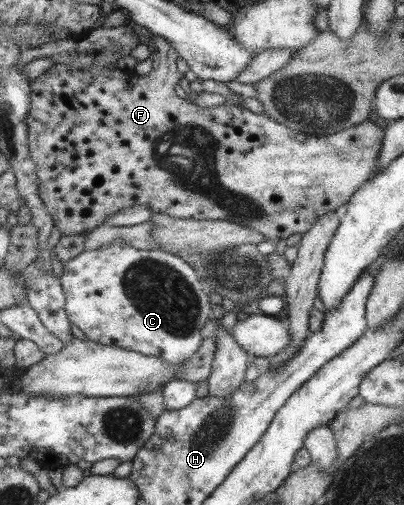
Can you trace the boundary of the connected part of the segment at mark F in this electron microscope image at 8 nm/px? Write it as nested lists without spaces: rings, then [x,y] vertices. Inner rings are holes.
[[[152,34],[151,37],[148,37],[149,41],[146,44],[149,57],[152,60],[151,70],[147,75],[139,76],[135,75],[133,71],[128,73],[128,85],[126,85],[126,73],[124,71],[120,71],[120,69],[116,69],[116,67],[112,67],[112,64],[108,64],[106,66],[98,66],[96,64],[90,64],[90,66],[84,66],[84,68],[70,68],[68,64],[52,64],[45,72],[41,75],[38,75],[32,82],[29,83],[29,115],[26,116],[26,125],[28,126],[28,135],[29,135],[29,157],[32,159],[32,162],[37,167],[37,178],[38,178],[38,195],[44,205],[44,207],[49,212],[49,216],[52,218],[53,223],[58,229],[59,233],[62,236],[68,235],[77,235],[82,234],[92,228],[99,226],[104,223],[106,217],[111,216],[112,214],[120,211],[124,208],[132,207],[132,205],[142,205],[142,207],[148,207],[152,214],[166,214],[170,217],[178,218],[178,219],[194,219],[196,221],[202,220],[216,220],[222,219],[222,221],[234,221],[238,223],[238,225],[242,225],[242,227],[248,227],[248,229],[252,229],[252,231],[256,231],[256,233],[260,233],[262,237],[264,237],[264,241],[271,241],[272,243],[277,244],[278,241],[282,241],[282,239],[287,239],[290,235],[294,235],[294,233],[306,233],[314,223],[316,223],[317,218],[324,215],[324,213],[328,213],[328,211],[337,211],[342,204],[348,203],[350,197],[353,196],[353,193],[357,191],[358,188],[361,187],[363,183],[365,183],[370,176],[370,172],[376,168],[376,162],[378,162],[377,157],[379,156],[379,151],[382,148],[382,140],[383,140],[383,130],[378,128],[372,119],[367,119],[362,123],[358,123],[358,125],[354,125],[346,130],[339,131],[338,133],[333,133],[331,135],[308,135],[303,133],[298,133],[290,129],[288,126],[282,125],[281,122],[274,121],[273,118],[269,118],[265,114],[256,114],[246,108],[238,108],[238,106],[234,106],[234,104],[222,104],[221,106],[212,106],[206,109],[196,105],[187,103],[185,100],[176,97],[174,95],[174,85],[176,85],[176,81],[180,78],[180,73],[176,69],[176,57],[178,57],[177,51],[172,49],[172,45],[168,41],[164,41],[162,37],[158,37],[158,35]]]

